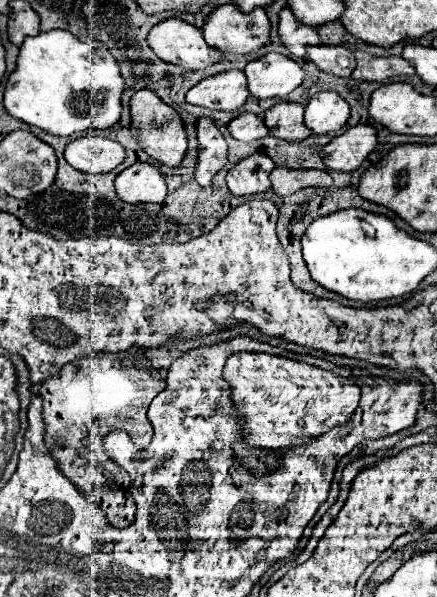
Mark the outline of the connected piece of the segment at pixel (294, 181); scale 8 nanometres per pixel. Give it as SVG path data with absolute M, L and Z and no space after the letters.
M276 168L270 176L272 190L278 196L290 196L302 188L328 188L332 184L332 176L326 170L292 170L292 168Z

